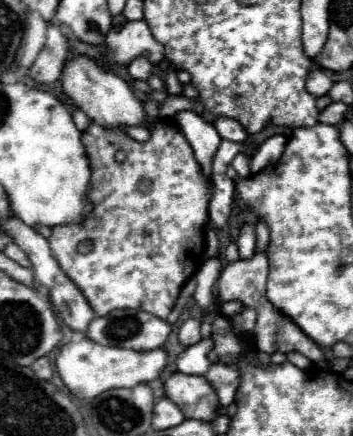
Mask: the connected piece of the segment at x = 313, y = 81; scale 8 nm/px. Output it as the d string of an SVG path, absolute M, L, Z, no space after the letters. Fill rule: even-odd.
M314 67L314 69L310 71L310 75L308 75L306 91L308 91L310 95L314 95L314 97L322 97L322 95L326 95L326 93L330 91L332 85L334 85L334 83L332 83L332 79L328 77L328 73L326 73L324 69L320 69L320 67Z

